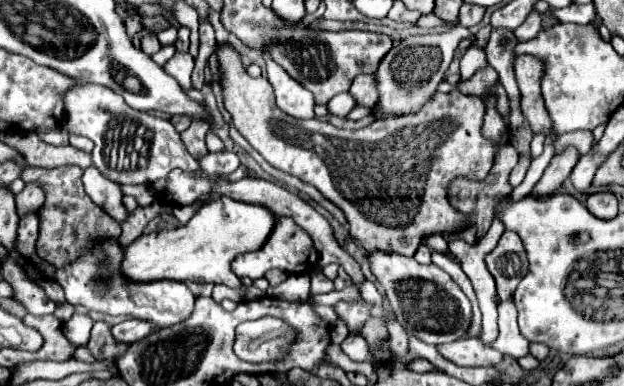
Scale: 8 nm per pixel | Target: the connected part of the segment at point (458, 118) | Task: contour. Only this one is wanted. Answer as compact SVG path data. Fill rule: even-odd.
M216 47L220 69L224 73L222 93L224 107L232 115L234 127L244 135L244 139L272 165L280 171L296 175L304 183L314 185L328 201L338 205L346 215L350 225L350 237L356 239L362 249L388 249L404 255L414 255L424 233L450 233L450 229L458 229L466 217L462 213L454 213L450 199L446 197L446 189L450 181L458 177L470 177L472 181L482 181L486 173L490 173L498 147L510 141L510 103L502 83L490 87L490 93L496 97L496 109L506 121L506 131L502 139L490 141L482 133L486 105L480 97L468 97L462 91L438 93L434 95L416 115L404 117L386 117L376 119L372 125L362 129L338 129L324 119L294 119L282 113L274 103L274 91L266 77L250 77L240 63L238 53L232 47Z

